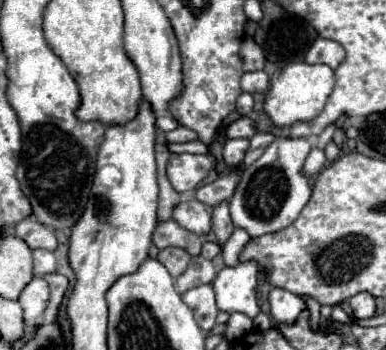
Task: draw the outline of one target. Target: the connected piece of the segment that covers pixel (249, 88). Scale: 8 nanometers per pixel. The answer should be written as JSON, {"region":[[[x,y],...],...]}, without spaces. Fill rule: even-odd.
{"region":[[[251,71],[243,73],[241,89],[247,93],[265,93],[269,87],[269,77],[265,71]]]}

